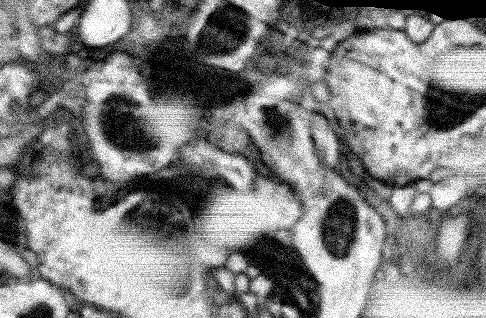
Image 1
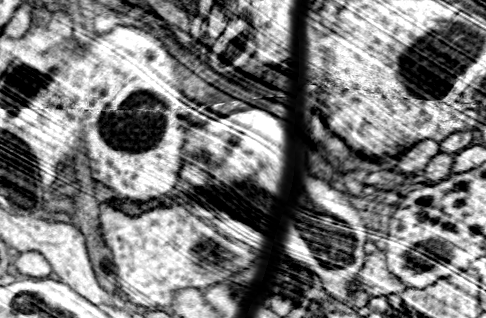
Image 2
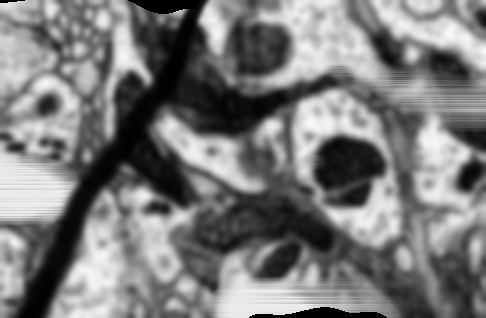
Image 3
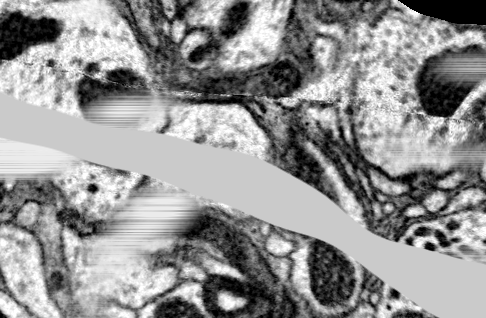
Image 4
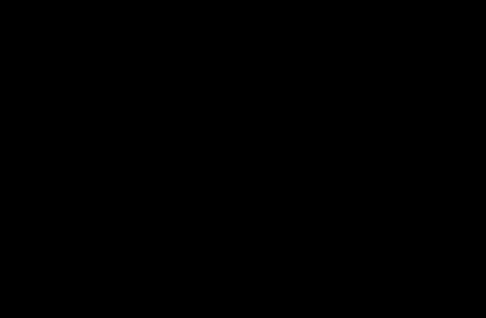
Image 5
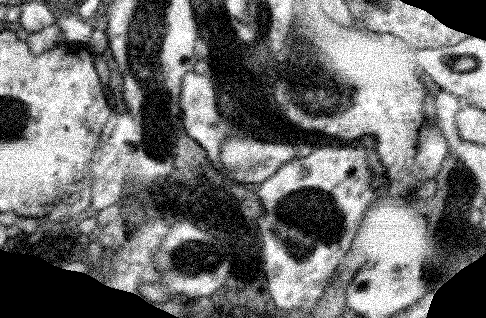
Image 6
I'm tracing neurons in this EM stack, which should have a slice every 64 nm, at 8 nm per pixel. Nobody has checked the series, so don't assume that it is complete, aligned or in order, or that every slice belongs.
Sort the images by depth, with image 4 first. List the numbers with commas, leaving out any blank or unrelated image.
4, 2, 3, 6, 1

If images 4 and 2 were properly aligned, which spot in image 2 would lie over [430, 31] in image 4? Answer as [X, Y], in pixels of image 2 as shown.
[407, 13]

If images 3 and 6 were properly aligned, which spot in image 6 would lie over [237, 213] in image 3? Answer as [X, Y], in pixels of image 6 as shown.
[189, 181]

